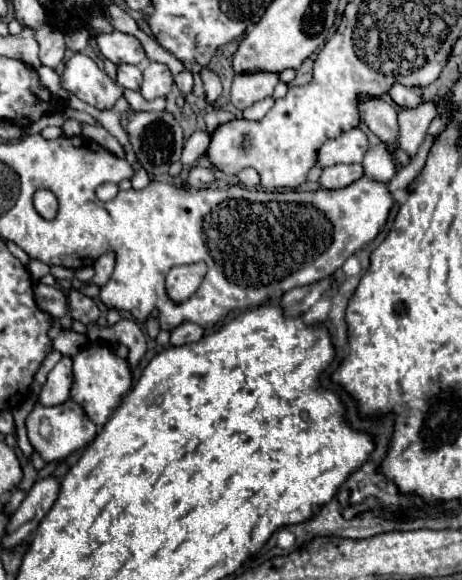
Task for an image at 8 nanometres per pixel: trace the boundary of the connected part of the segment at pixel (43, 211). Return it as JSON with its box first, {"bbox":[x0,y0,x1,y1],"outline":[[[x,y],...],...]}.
{"bbox":[33,189,57,219],"outline":[[[45,189],[37,191],[33,201],[35,201],[37,213],[43,219],[55,219],[55,215],[57,215],[57,199],[55,199],[55,195],[51,191],[45,191]]]}

